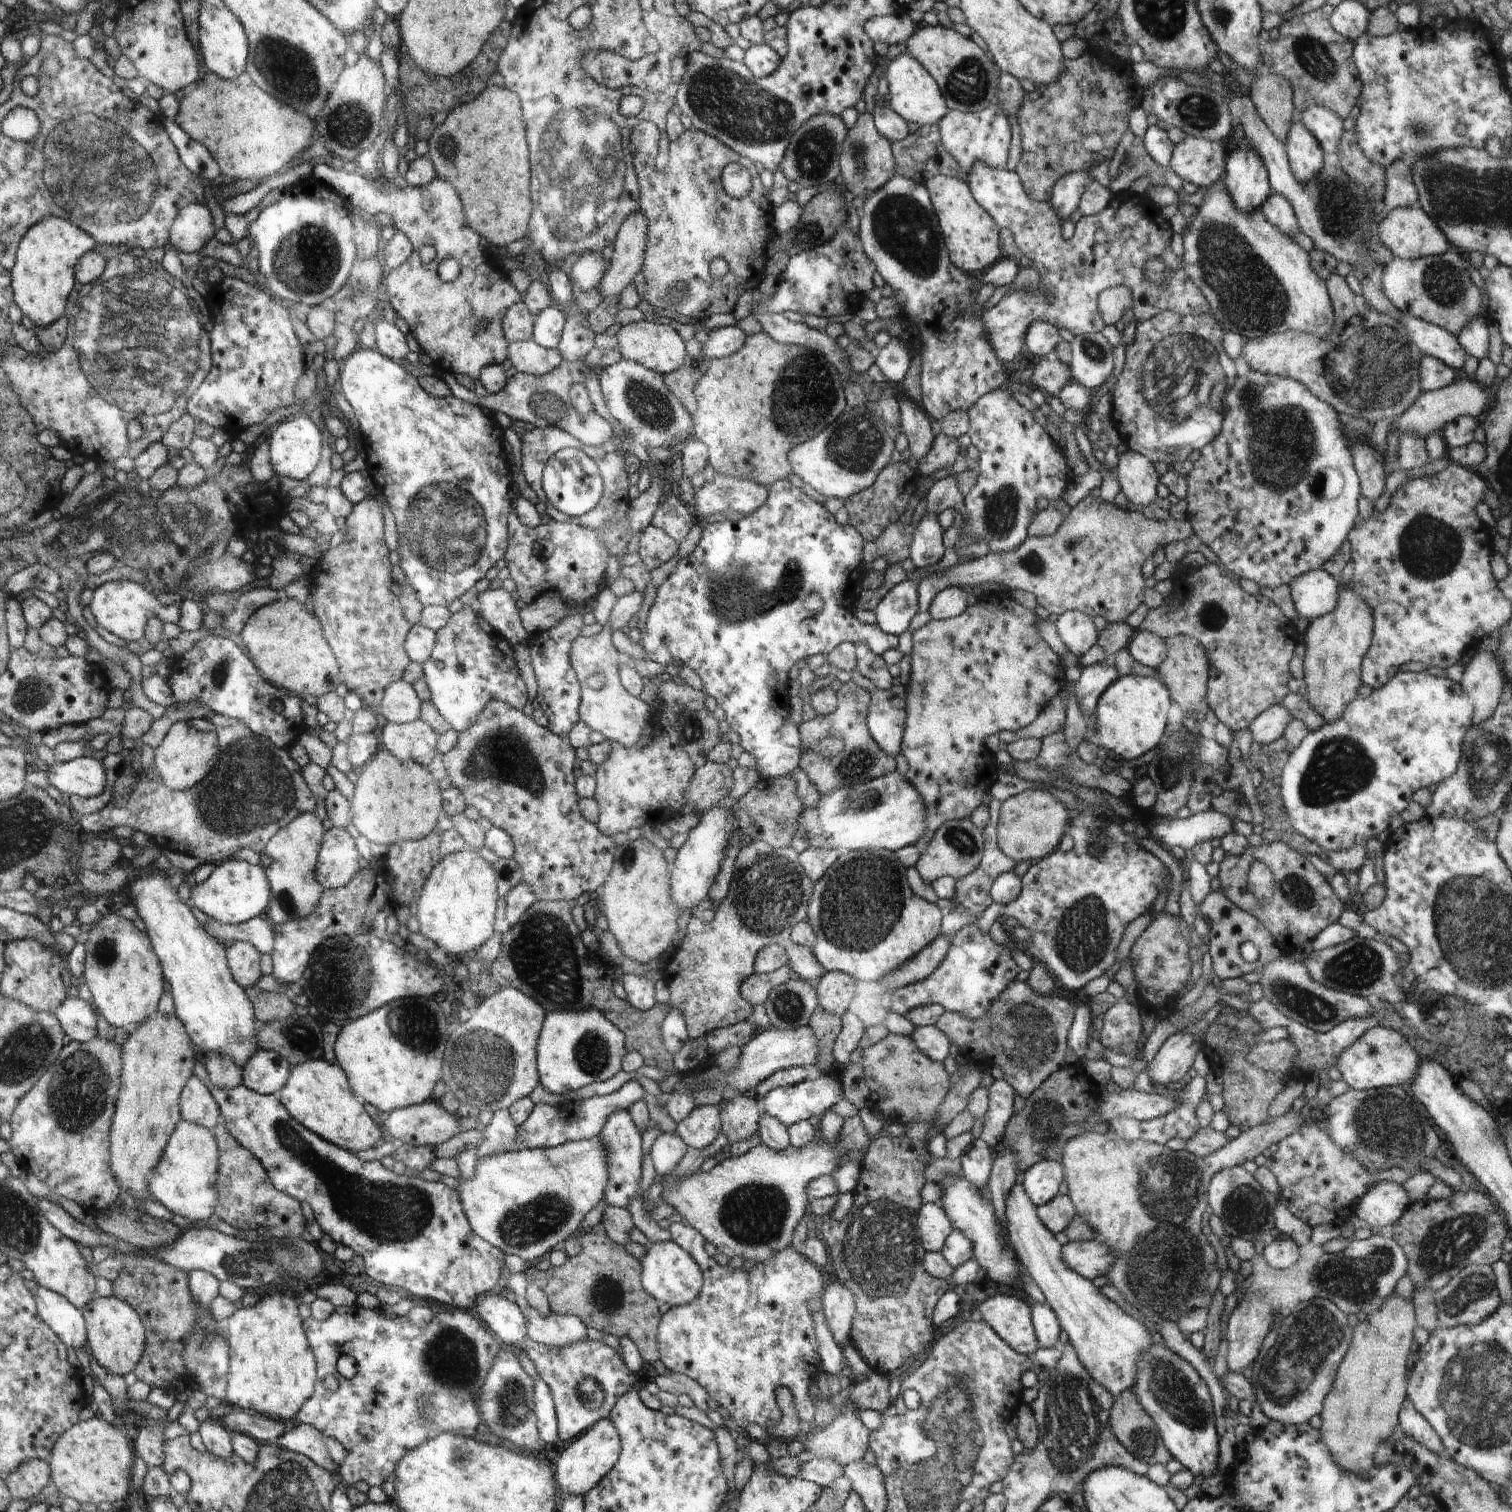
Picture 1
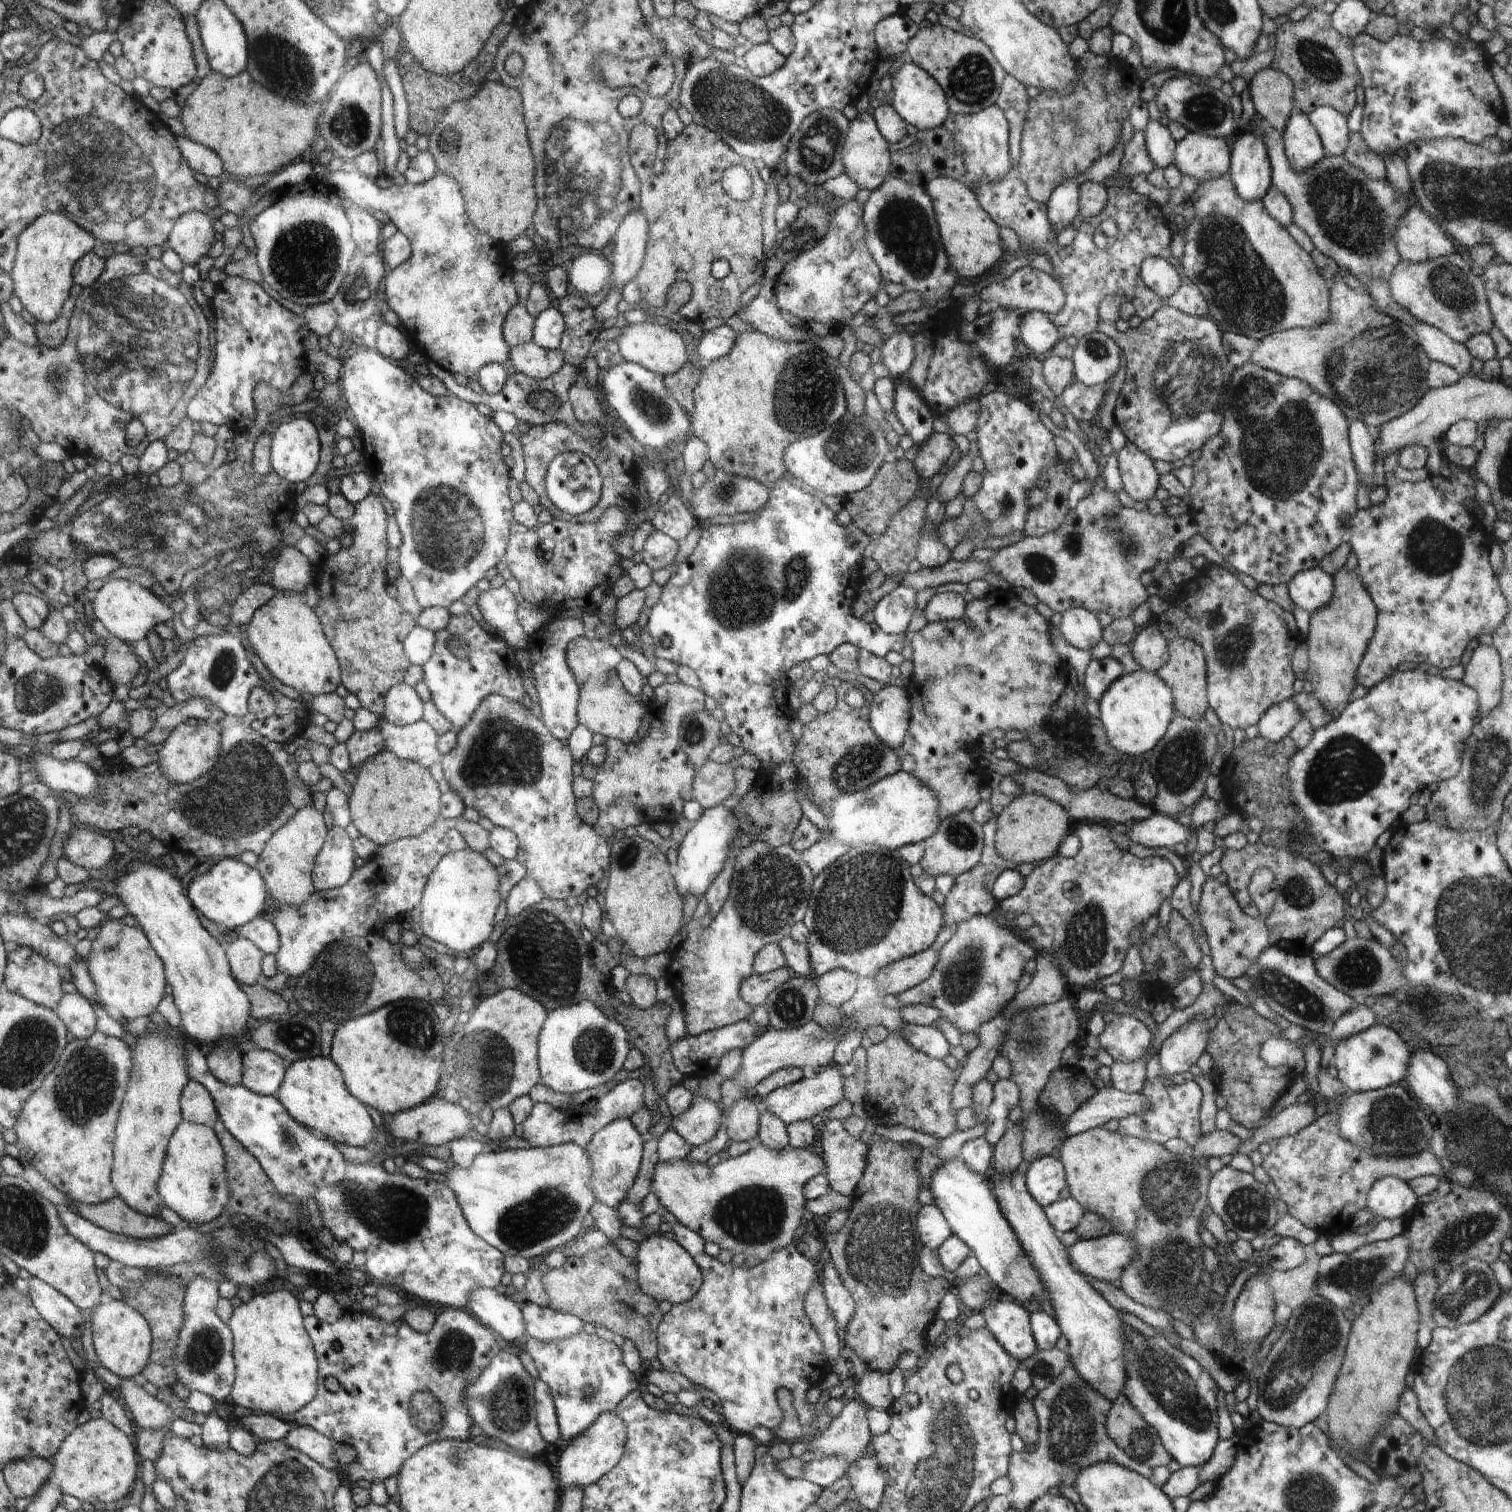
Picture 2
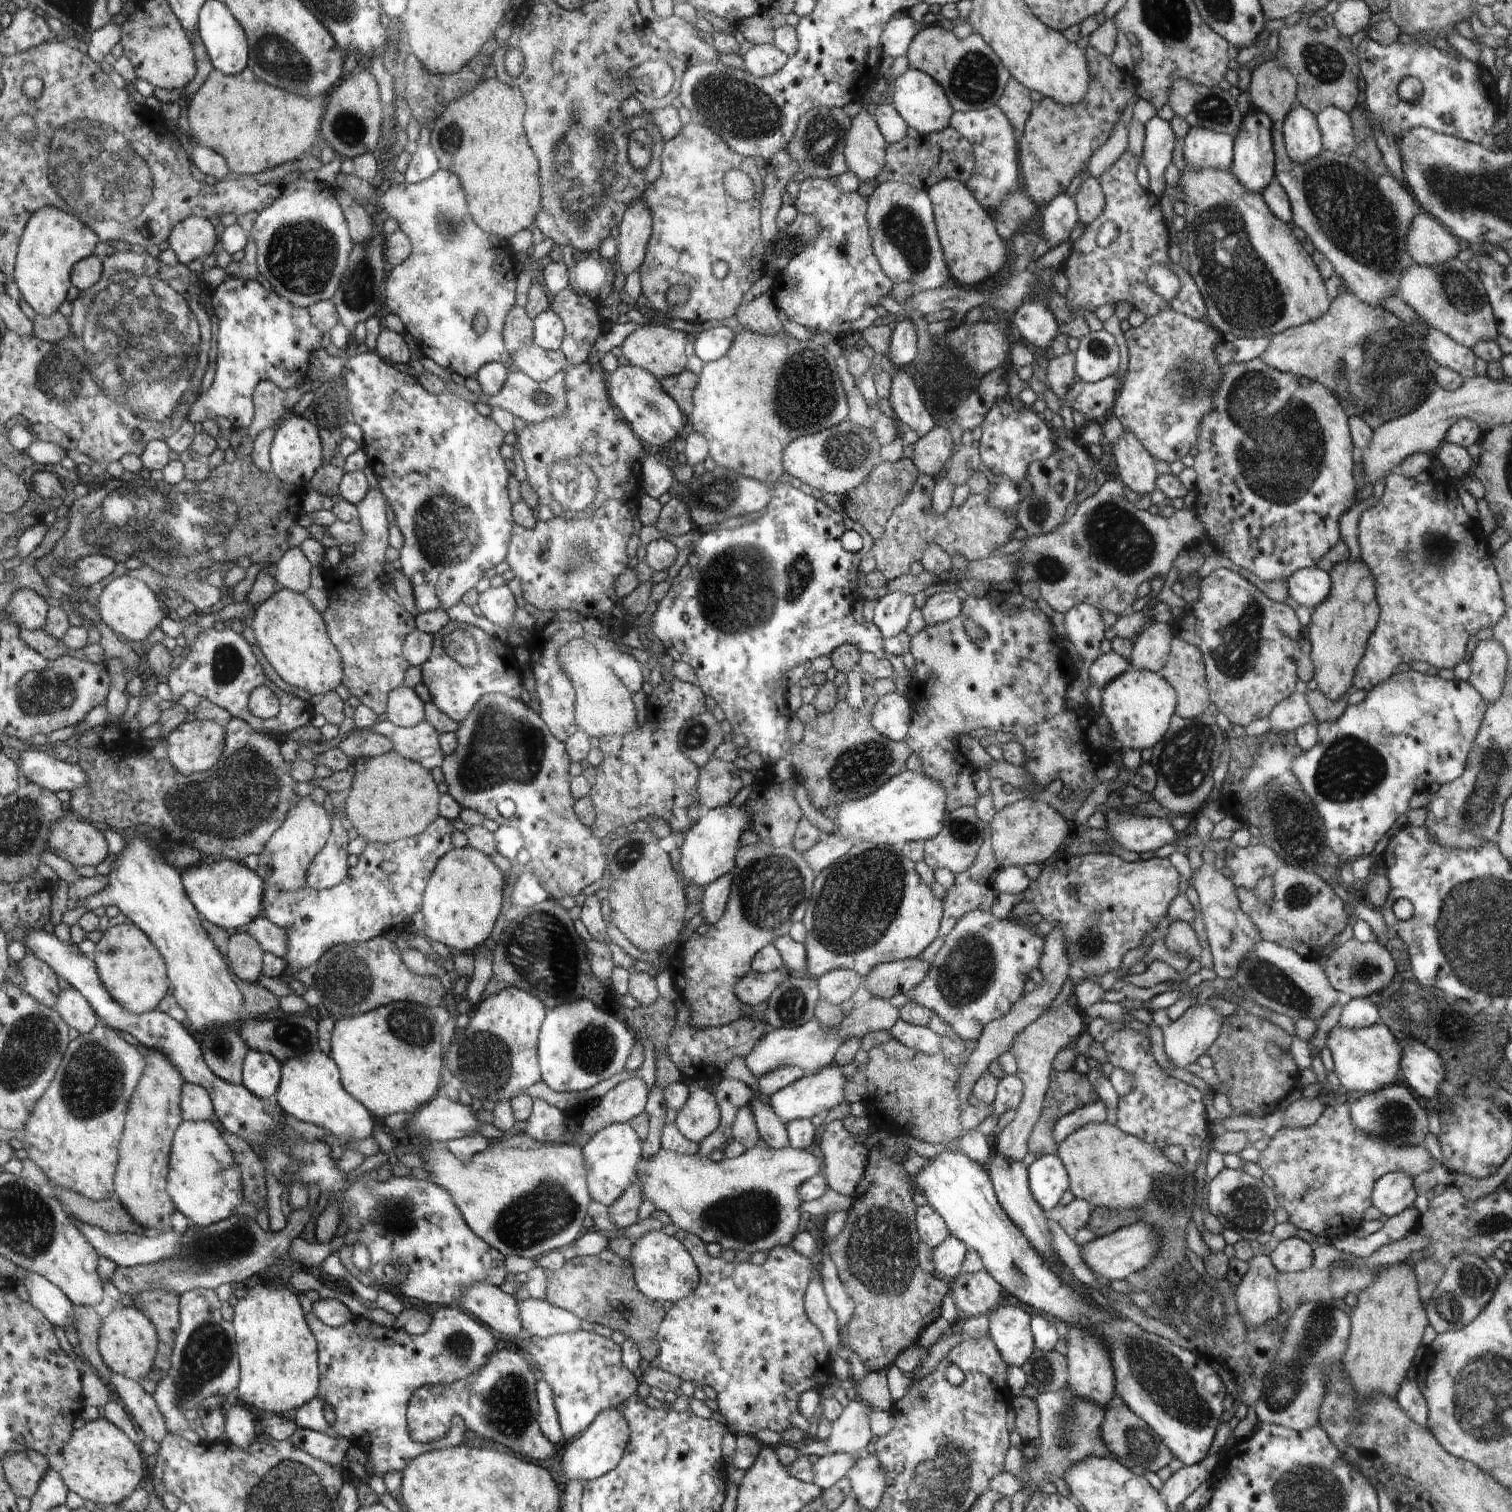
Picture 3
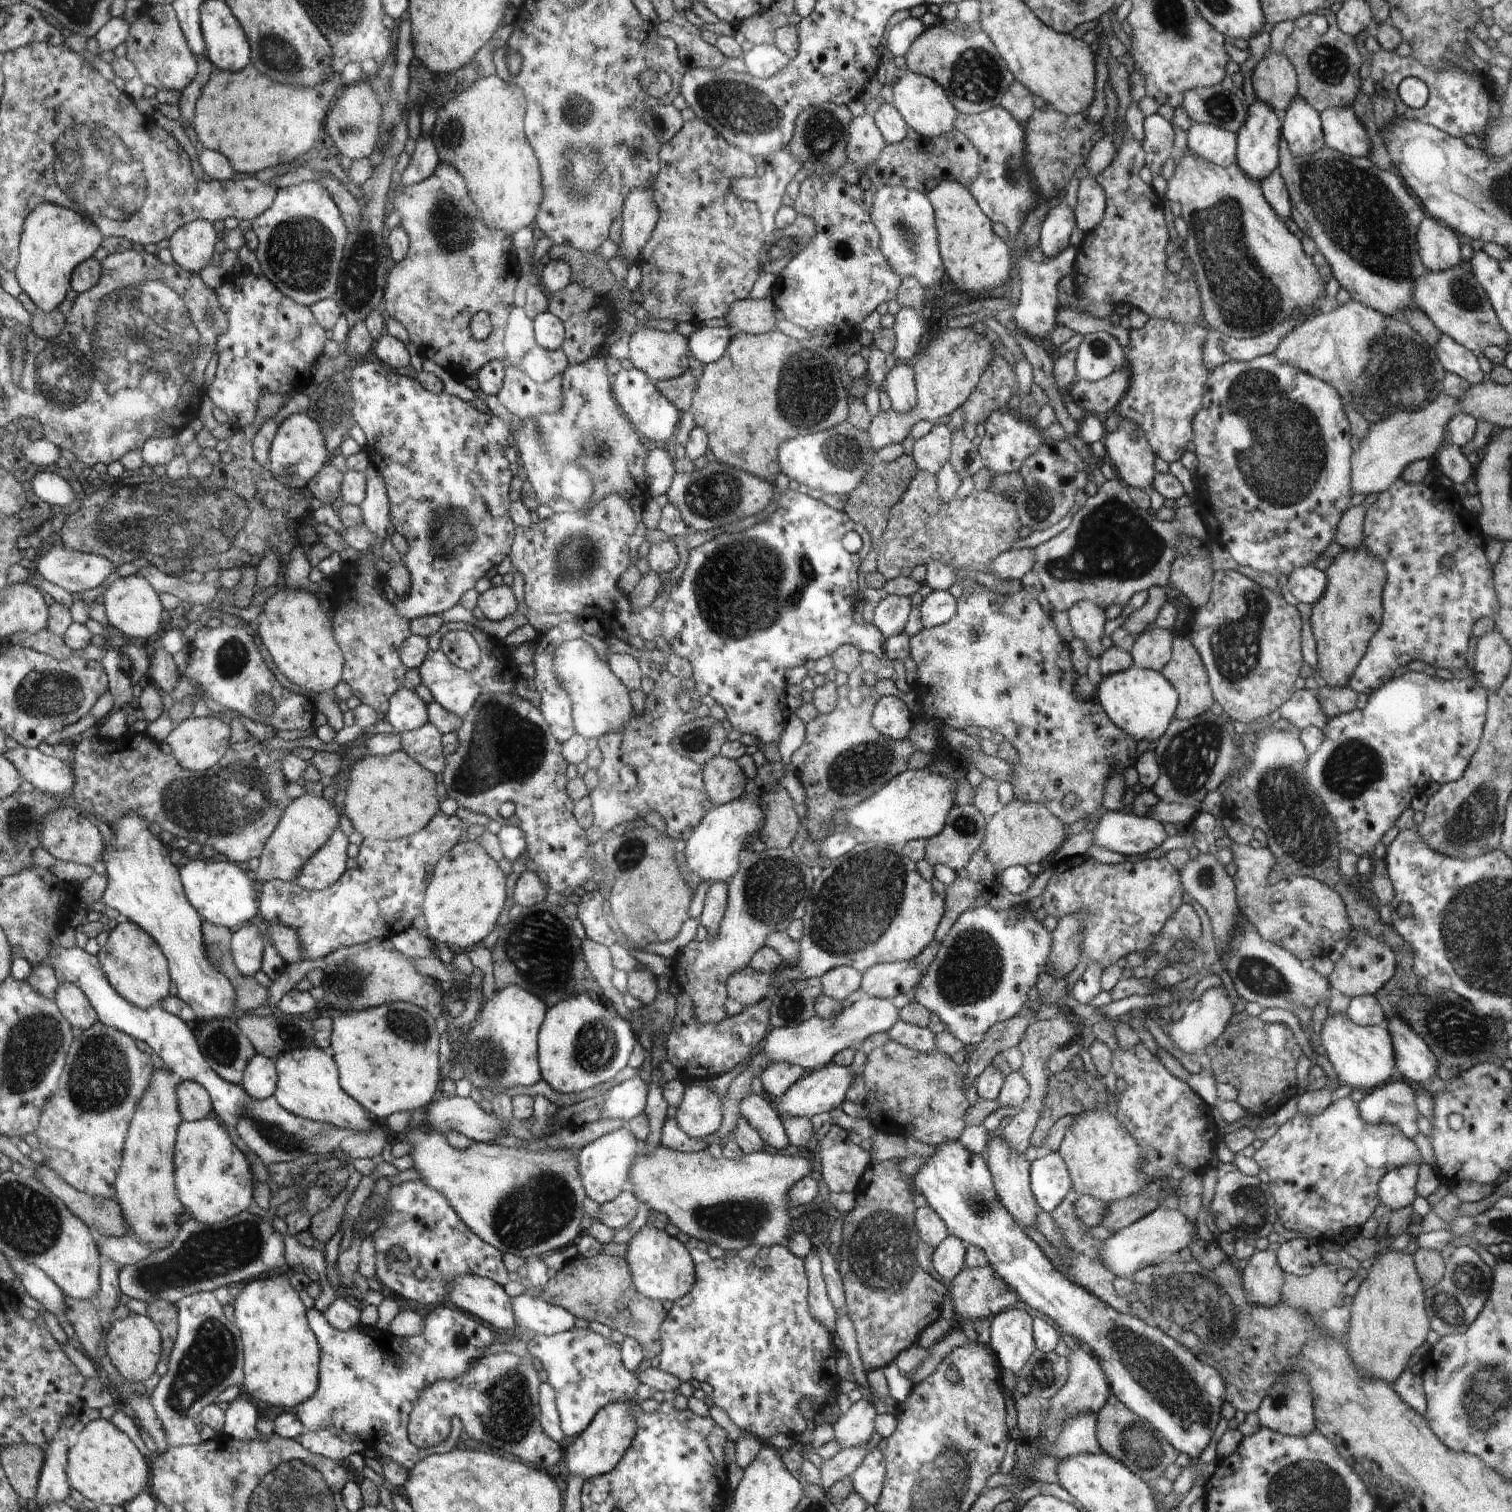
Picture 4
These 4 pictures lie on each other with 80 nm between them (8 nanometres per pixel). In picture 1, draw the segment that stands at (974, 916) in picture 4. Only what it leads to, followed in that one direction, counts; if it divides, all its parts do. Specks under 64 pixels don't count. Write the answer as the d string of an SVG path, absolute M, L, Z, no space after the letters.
M975 921L951 936L946 956L928 978L896 989L891 994L890 1011L905 1015L917 1006L936 1003L942 1005L946 1011L964 1015L971 1021L979 1021L987 1016L992 1004L1002 996L1008 982L1016 978L1016 964L1012 960L1012 952L1008 945L996 944L990 938L989 931L982 932Z

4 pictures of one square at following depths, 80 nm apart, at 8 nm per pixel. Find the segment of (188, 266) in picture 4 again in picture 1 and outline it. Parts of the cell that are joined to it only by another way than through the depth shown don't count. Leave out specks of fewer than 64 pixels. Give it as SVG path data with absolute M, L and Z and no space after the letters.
M190 205L184 207L179 216L175 218L172 225L171 244L174 248L184 252L184 254L200 254L206 243L214 238L214 226L212 226L212 216L204 208L204 205Z

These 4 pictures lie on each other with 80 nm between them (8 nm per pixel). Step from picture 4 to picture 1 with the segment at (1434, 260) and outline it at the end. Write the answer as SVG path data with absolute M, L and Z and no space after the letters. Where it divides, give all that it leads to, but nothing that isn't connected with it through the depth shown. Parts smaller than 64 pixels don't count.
M1419 204L1412 207L1398 207L1391 210L1377 226L1377 238L1395 257L1419 259L1444 254L1449 249L1449 240L1421 209Z

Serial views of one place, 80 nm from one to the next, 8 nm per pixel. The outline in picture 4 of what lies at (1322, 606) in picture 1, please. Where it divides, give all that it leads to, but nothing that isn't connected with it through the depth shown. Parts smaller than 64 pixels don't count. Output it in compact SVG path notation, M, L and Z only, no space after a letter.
M1314 565L1294 569L1288 576L1288 588L1296 602L1312 606L1326 590L1328 579L1325 572Z

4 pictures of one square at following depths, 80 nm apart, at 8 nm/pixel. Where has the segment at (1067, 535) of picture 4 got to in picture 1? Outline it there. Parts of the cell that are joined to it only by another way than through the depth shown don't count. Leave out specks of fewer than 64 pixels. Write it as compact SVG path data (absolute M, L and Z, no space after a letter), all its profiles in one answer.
M1091 494L1083 498L1070 513L1063 518L1059 529L1045 537L1028 536L1016 549L1008 553L990 551L981 558L944 568L942 575L933 574L927 579L918 580L920 586L919 612L929 610L938 592L950 586L978 586L983 594L991 591L1029 592L1036 597L1037 603L1050 613L1061 615L1067 611L1080 611L1084 614L1103 616L1108 623L1125 622L1126 618L1142 604L1145 599L1145 579L1142 577L1142 564L1154 556L1158 548L1165 549L1167 544L1176 540L1188 540L1194 534L1188 519L1176 520L1172 516L1164 520L1148 519L1142 512L1129 511L1114 502L1104 501L1100 496Z

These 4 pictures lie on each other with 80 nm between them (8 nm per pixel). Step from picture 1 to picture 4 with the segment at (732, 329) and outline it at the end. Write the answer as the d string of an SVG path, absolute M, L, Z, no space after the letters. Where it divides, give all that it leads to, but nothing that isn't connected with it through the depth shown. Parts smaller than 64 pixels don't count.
M701 327L688 337L688 346L691 346L696 360L700 360L705 365L722 358L732 335L728 327Z

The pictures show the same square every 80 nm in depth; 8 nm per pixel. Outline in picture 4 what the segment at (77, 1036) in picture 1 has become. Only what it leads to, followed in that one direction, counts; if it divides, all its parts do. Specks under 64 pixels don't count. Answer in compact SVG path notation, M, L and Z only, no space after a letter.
M63 979L56 1001L73 1026L78 1026L84 1031L101 1020L99 1012L94 1008L84 989L75 982Z

